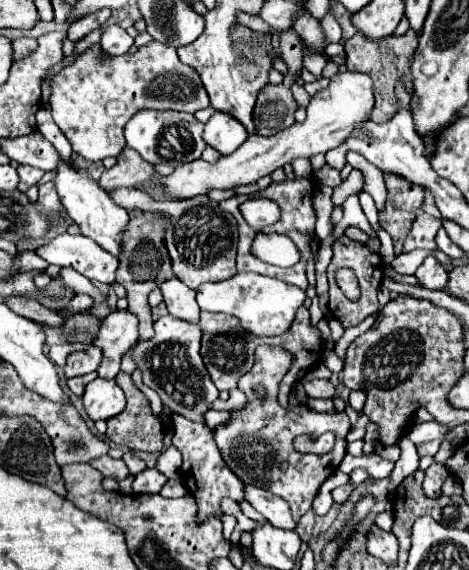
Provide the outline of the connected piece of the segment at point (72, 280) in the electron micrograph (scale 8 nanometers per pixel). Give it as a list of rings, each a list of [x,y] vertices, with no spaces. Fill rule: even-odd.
[[[62,268],[62,278],[64,278],[64,282],[66,282],[72,290],[88,294],[96,304],[100,304],[100,302],[106,300],[106,296],[104,296],[104,294],[102,294],[90,280],[86,280],[82,274],[74,272],[72,268]]]

